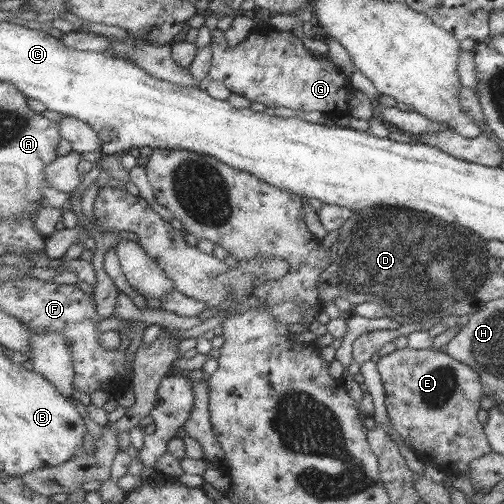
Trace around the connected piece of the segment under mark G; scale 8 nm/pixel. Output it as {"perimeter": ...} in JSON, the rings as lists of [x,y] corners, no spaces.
{"perimeter":[[[266,25],[256,27],[241,44],[232,48],[225,44],[225,34],[221,30],[213,29],[210,34],[211,58],[207,77],[221,82],[229,92],[243,95],[250,103],[260,102],[267,111],[284,106],[299,112],[347,112],[345,98],[354,89],[331,64],[324,48],[319,56],[315,56],[305,50],[299,34],[275,32]]]}

